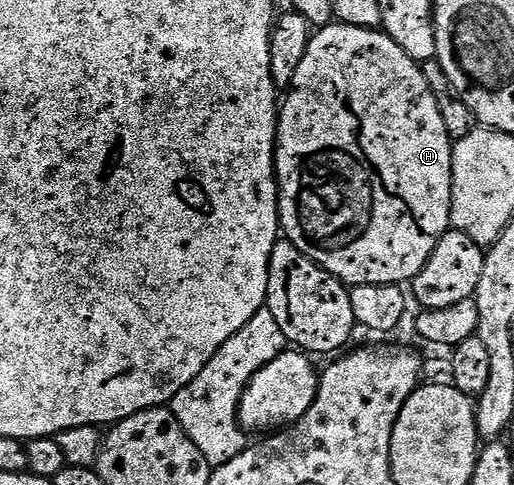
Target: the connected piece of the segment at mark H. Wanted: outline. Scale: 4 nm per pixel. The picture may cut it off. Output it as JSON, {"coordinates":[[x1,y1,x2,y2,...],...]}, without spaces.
{"coordinates":[[329,23,320,28,310,39,307,53,288,88,277,117,277,212,281,215,281,231,288,242,293,243,311,261,325,268,352,289,359,285,408,284,416,277,431,257,435,245,442,235,450,230,451,224,451,181,453,180,453,145,447,125,443,125,443,113,439,113,437,98,429,88,429,78,425,76,422,64,417,63,390,35,381,29,363,29,355,25]]}

